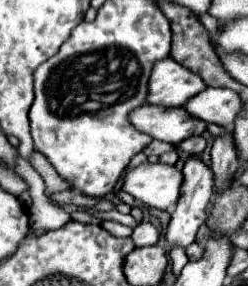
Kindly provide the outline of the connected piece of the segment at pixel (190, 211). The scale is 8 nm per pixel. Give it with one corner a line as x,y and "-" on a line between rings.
190,156
182,172
182,198
172,212
166,240
170,244
190,246
196,240
198,228
206,222
206,206
214,198
214,176
198,156

